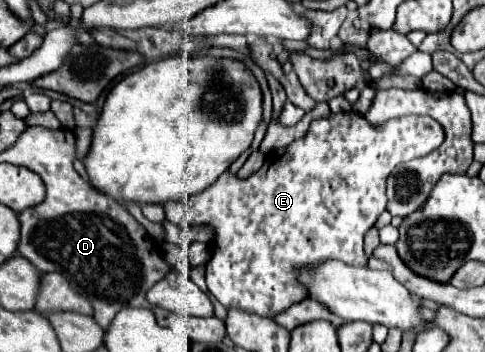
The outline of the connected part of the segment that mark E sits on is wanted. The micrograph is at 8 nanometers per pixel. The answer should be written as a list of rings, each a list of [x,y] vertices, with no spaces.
[[[333,113],[327,119],[313,121],[305,137],[271,151],[263,167],[251,177],[239,181],[235,175],[223,173],[219,181],[191,195],[187,201],[167,201],[165,217],[183,229],[191,229],[193,225],[211,225],[215,229],[217,239],[211,245],[211,259],[207,261],[207,287],[221,305],[273,317],[287,309],[287,305],[307,297],[303,285],[291,275],[295,265],[315,265],[323,259],[339,259],[349,265],[367,263],[363,237],[387,209],[385,189],[389,173],[403,161],[431,153],[441,143],[443,127],[431,117],[407,115],[373,127],[359,113]]]

